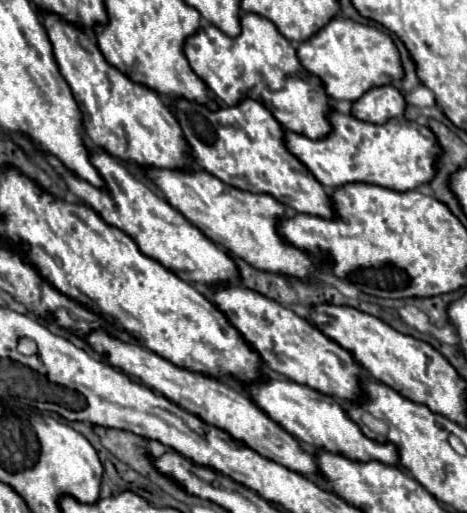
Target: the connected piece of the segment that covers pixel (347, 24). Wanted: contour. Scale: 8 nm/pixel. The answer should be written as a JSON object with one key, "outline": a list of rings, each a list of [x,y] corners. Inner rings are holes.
{"outline":[[[333,18],[309,40],[297,46],[297,56],[303,68],[323,82],[327,96],[335,100],[353,102],[369,88],[385,86],[403,78],[399,52],[391,36],[377,30],[375,26],[365,26],[349,18]]]}

